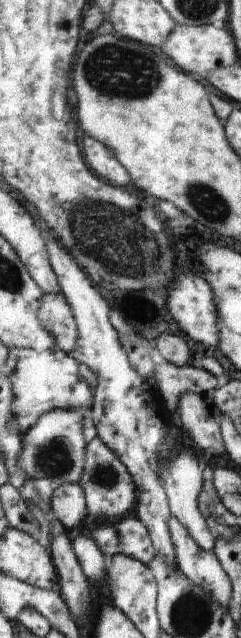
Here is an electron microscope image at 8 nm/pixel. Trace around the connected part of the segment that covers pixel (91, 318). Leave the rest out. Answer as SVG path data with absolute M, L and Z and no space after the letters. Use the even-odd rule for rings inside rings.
M39 223L43 242L49 254L50 263L57 275L60 293L65 295L70 307L73 308L74 319L78 322L78 343L76 349L67 354L72 356L78 365L86 365L98 375L98 384L94 389L94 403L91 409L97 436L109 447L126 466L135 483L136 513L140 523L150 534L156 555L160 556L168 566L175 564L175 549L169 532L168 518L169 499L157 473L157 461L160 459L159 447L167 435L168 426L152 409L147 408L147 394L144 382L130 367L124 348L119 342L119 333L112 327L109 320L110 307L88 280L86 273L76 260L62 247L52 235L51 230Z

